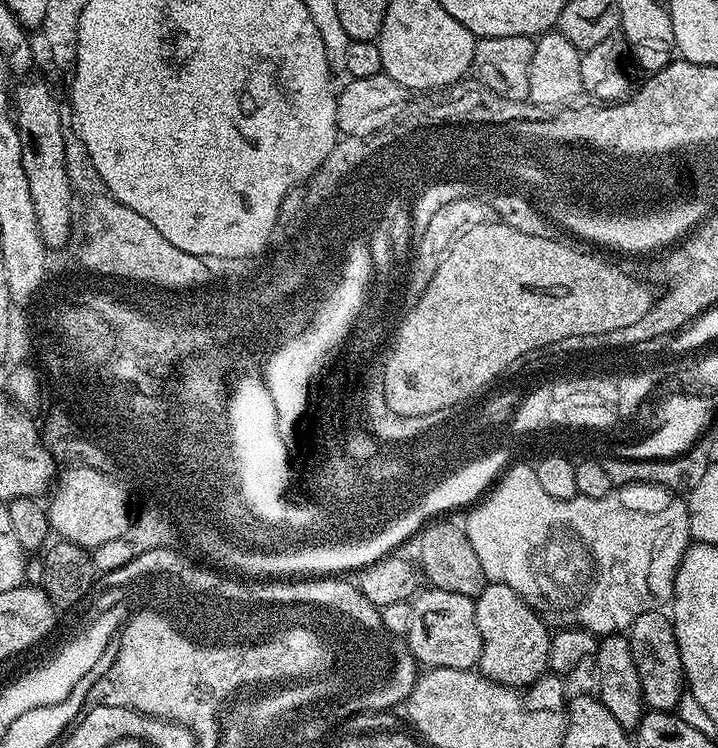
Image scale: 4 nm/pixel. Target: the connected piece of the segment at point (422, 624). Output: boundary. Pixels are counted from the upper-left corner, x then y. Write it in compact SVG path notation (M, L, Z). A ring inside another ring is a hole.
M433 586L426 588L425 592L424 589L417 591L410 604L412 613L408 616L407 650L415 661L428 668L475 669L482 650L482 638L474 618L475 599Z

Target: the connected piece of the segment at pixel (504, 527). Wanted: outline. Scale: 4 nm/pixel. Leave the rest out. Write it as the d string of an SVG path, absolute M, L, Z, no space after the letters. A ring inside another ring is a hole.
M523 468L508 475L504 484L496 480L487 495L467 509L468 517L462 520L462 527L466 538L470 540L470 545L474 548L474 553L478 554L478 561L481 562L487 579L493 584L510 586L510 590L518 593L529 607L539 614L549 629L581 628L587 632L593 632L597 638L615 636L627 633L632 623L642 614L663 609L673 599L676 571L684 557L684 551L688 549L690 543L688 506L683 495L673 494L669 489L657 484L625 484L622 492L628 496L636 496L636 504L627 504L626 501L619 500L619 495L616 494L606 498L586 498L579 494L569 500L550 498L550 494L546 494L546 490L542 490L542 486L538 483L537 475L531 474L527 468Z

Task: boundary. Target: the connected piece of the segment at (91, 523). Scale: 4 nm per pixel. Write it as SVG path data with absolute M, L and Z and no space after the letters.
M72 466L64 471L59 473L54 488L56 512L47 512L49 525L55 531L57 528L63 539L89 550L102 546L102 542L111 542L113 538L128 536L130 530L125 485L96 469Z

